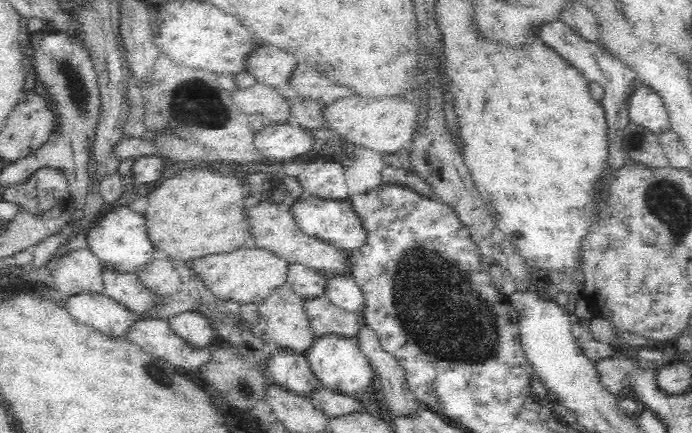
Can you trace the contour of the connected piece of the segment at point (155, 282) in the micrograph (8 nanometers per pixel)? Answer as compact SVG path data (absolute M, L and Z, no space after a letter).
M161 256L155 257L142 272L138 272L140 282L152 290L177 289L180 284L178 276L173 262Z

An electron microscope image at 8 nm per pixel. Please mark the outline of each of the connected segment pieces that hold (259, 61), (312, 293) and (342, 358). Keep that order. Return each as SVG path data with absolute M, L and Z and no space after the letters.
M262 46L246 58L246 69L257 82L287 89L300 59L284 49Z
M290 265L288 268L288 284L296 295L305 300L314 300L325 296L328 278L316 269L304 265Z
M335 334L322 336L306 350L305 355L322 387L366 402L379 403L380 392L376 384L374 369L366 355L359 349L356 337L342 338Z

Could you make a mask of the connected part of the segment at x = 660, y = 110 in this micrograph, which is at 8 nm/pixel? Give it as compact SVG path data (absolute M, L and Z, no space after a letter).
M642 83L636 86L636 92L630 98L628 115L630 121L644 126L654 134L660 135L671 130L668 111L659 94Z

